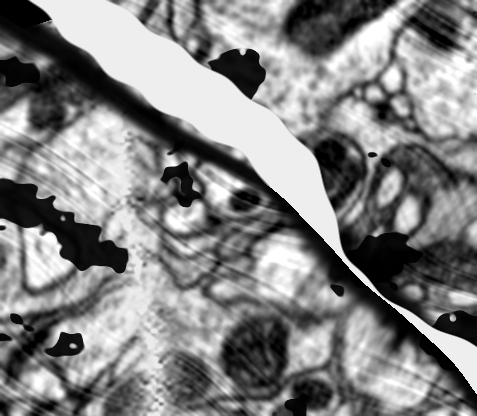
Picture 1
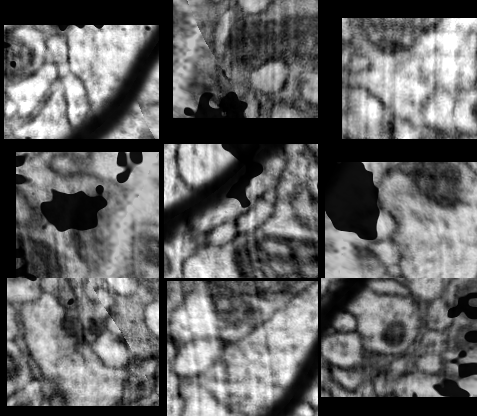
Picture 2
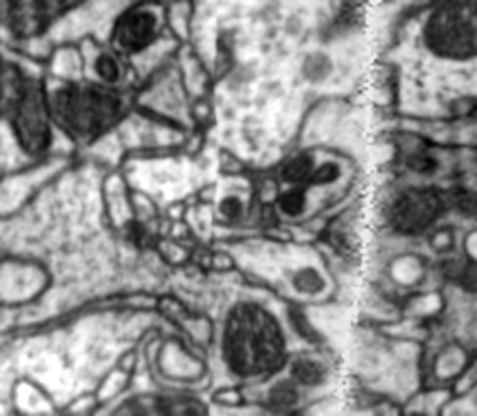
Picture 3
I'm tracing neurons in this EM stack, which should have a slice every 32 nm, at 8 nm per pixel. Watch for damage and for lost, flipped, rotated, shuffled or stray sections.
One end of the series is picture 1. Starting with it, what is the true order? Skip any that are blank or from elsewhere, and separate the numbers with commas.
1, 2, 3

